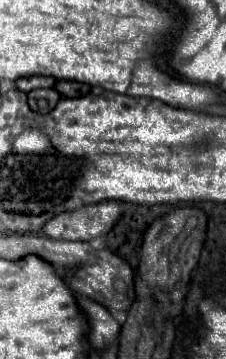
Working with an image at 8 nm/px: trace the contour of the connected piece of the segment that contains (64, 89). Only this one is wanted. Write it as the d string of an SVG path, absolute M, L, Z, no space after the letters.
M56 81L56 83L54 83L54 89L56 89L60 95L64 95L64 97L80 97L82 91L84 91L84 93L90 91L88 85L80 85L80 83L76 83L76 81Z

